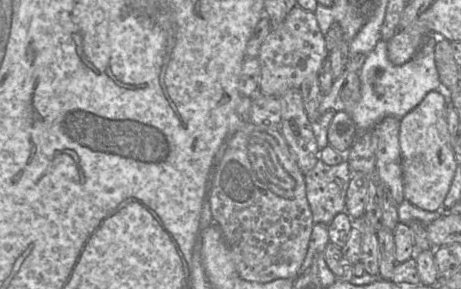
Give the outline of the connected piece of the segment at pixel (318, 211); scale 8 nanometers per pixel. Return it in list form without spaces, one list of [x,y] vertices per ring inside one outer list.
[[[318,159],[305,175],[306,197],[315,224],[328,225],[333,218],[345,212],[345,199],[351,171],[346,160],[330,166]]]

